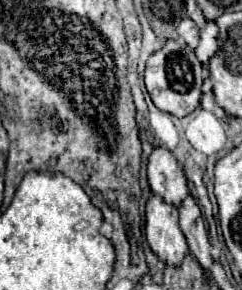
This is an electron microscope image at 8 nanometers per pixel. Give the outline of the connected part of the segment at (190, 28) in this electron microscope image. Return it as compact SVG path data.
M183 18L177 30L179 30L179 36L185 40L185 44L191 50L195 50L197 44L199 44L199 28L195 26L195 22L191 18Z

